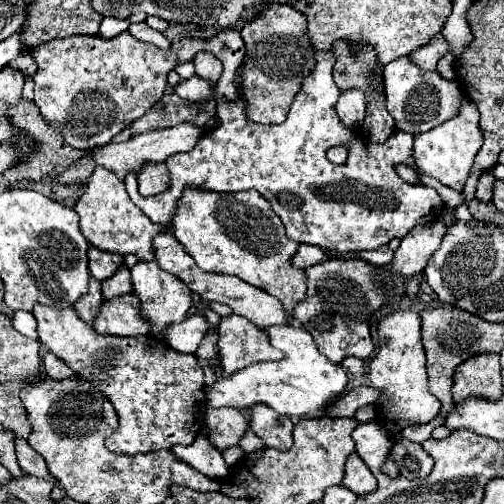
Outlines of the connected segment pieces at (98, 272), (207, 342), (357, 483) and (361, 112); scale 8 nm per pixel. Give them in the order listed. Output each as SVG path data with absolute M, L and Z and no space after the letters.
M89 247L89 269L97 281L103 281L103 279L109 279L111 275L115 275L123 263L125 263L123 255L103 253L97 247Z
M209 329L209 333L205 335L205 339L203 339L203 343L199 345L199 349L197 349L195 355L197 355L199 359L203 359L203 361L209 361L209 363L217 361L219 351L217 351L217 331L215 331L215 329Z
M351 453L345 465L345 479L343 485L351 489L355 495L367 495L377 489L377 479L369 471L369 467L359 459L357 453Z
M351 89L341 93L337 101L337 113L345 127L359 129L365 119L365 97L359 89Z

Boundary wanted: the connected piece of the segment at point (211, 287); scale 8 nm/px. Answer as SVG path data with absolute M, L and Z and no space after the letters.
M159 233L153 239L153 251L155 251L155 259L157 259L159 267L163 271L179 277L193 293L199 293L203 301L225 303L225 305L229 305L233 309L235 315L247 317L251 323L255 323L261 329L267 329L271 325L287 325L287 315L285 315L285 309L283 309L279 299L271 297L263 289L247 285L239 277L229 277L229 275L221 275L221 273L205 273L205 271L201 271L195 265L195 261L185 253L183 245L173 237L173 233Z

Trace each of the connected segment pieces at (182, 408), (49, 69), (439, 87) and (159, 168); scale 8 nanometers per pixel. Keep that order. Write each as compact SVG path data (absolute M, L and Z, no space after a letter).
M35 305L33 315L37 319L37 335L39 341L59 359L67 363L75 371L77 377L87 379L99 391L103 391L109 401L113 403L119 415L119 427L113 435L107 437L107 449L123 455L135 455L143 451L157 451L157 449L171 449L173 445L191 445L199 431L203 429L205 419L205 391L203 391L203 369L195 355L185 355L171 349L163 339L153 335L143 337L111 337L99 335L91 329L85 321L79 319L73 307L59 309L59 307L45 307Z
M235 29L221 31L213 39L183 39L173 43L171 49L159 51L151 43L137 41L129 31L113 37L67 37L31 49L37 61L35 81L35 105L39 107L43 119L55 127L73 149L93 149L107 145L117 133L129 127L131 121L145 115L163 95L167 87L167 73L171 73L179 63L193 61L199 51L209 51L223 63L223 75L215 85L219 99L235 101L239 95L235 77L237 69L245 57L245 43L241 33Z
M399 57L383 67L383 81L385 81L385 97L387 97L387 111L393 115L395 125L399 131L407 131L411 135L425 133L459 113L461 107L461 87L455 81L443 79L437 71L423 71L419 69L409 57Z
M151 163L141 169L137 181L139 181L139 193L143 197L153 197L169 187L169 171L165 163Z

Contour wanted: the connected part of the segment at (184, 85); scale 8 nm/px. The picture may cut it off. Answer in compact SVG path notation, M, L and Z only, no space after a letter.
M191 77L187 81L181 81L177 87L175 87L175 93L185 99L185 101L191 101L191 103L205 103L207 99L213 97L211 93L211 83L201 79L201 77Z

